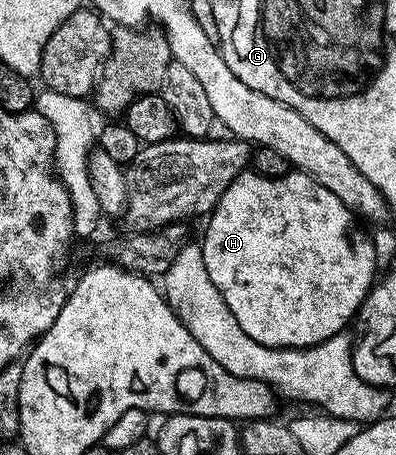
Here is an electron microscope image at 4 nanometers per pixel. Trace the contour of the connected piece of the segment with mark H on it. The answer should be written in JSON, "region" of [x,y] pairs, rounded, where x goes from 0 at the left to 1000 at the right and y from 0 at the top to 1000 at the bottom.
{"region":[[[626,371],[583,400],[578,415],[568,415],[558,442],[548,442],[543,462],[530,466],[528,479],[520,484],[520,488],[525,486],[523,510],[515,512],[513,525],[508,523],[513,571],[518,591],[528,591],[528,609],[538,615],[538,626],[548,626],[558,653],[568,653],[568,670],[578,670],[588,697],[598,697],[598,714],[609,714],[609,723],[619,723],[619,732],[629,732],[629,741],[639,741],[639,749],[672,763],[753,763],[763,767],[795,763],[811,749],[879,725],[876,708],[884,701],[889,708],[904,695],[907,673],[917,668],[952,613],[952,602],[947,604],[947,593],[952,593],[947,536],[939,519],[904,508],[886,479],[891,479],[886,457],[871,453],[861,442],[851,442],[851,433],[841,433],[841,424],[831,424],[831,415],[821,415],[821,407],[811,407],[765,376],[737,371],[710,389],[679,389],[654,382],[641,371]]]}

